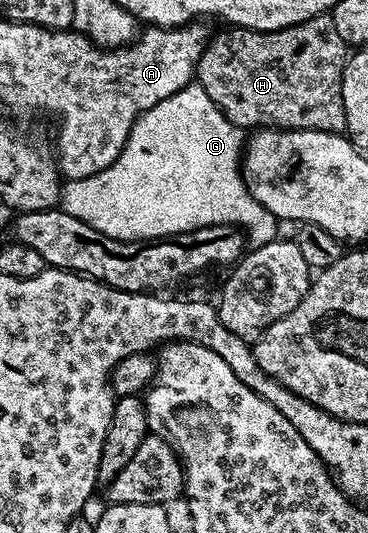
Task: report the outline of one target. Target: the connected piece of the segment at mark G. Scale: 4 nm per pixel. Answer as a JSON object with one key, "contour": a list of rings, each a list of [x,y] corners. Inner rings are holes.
{"contour":[[[194,82],[151,106],[135,122],[119,158],[99,174],[64,185],[60,207],[67,214],[87,222],[99,234],[116,240],[159,240],[203,226],[234,224],[245,233],[253,248],[278,239],[279,221],[253,195],[243,175],[243,132],[234,126],[207,98],[201,85]]]}

